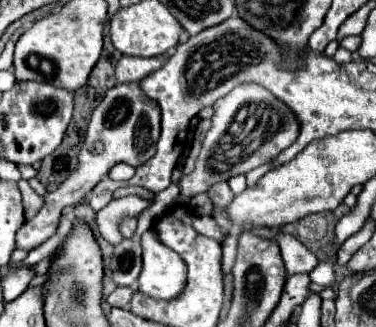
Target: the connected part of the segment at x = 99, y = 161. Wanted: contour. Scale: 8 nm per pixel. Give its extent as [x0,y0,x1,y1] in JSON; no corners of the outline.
[16,83,160,251]

